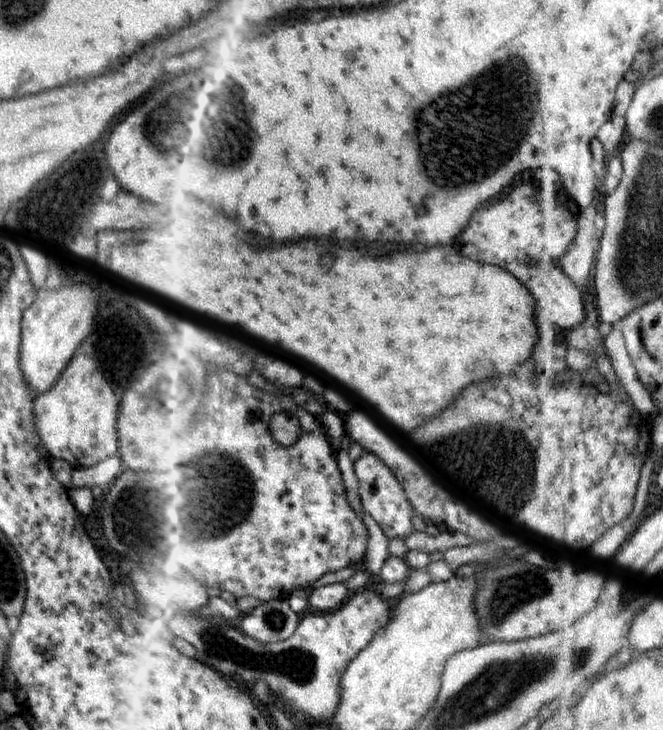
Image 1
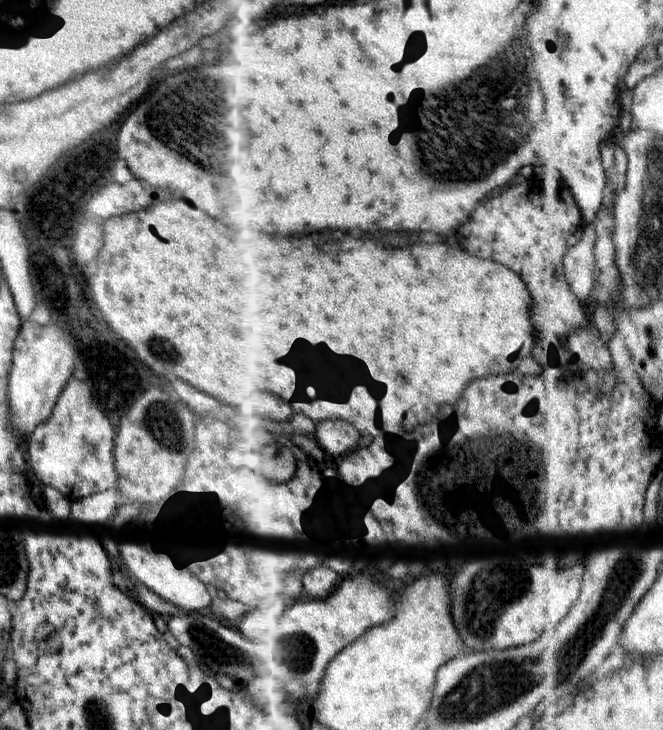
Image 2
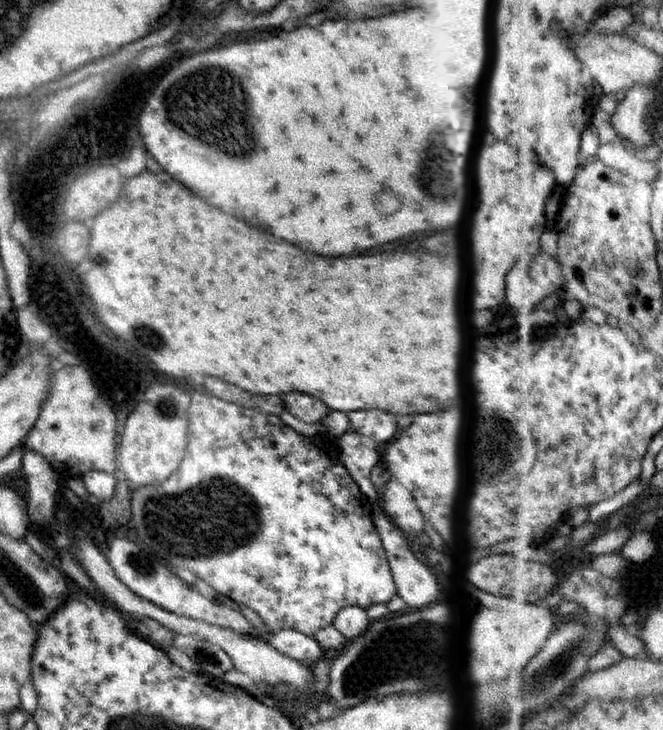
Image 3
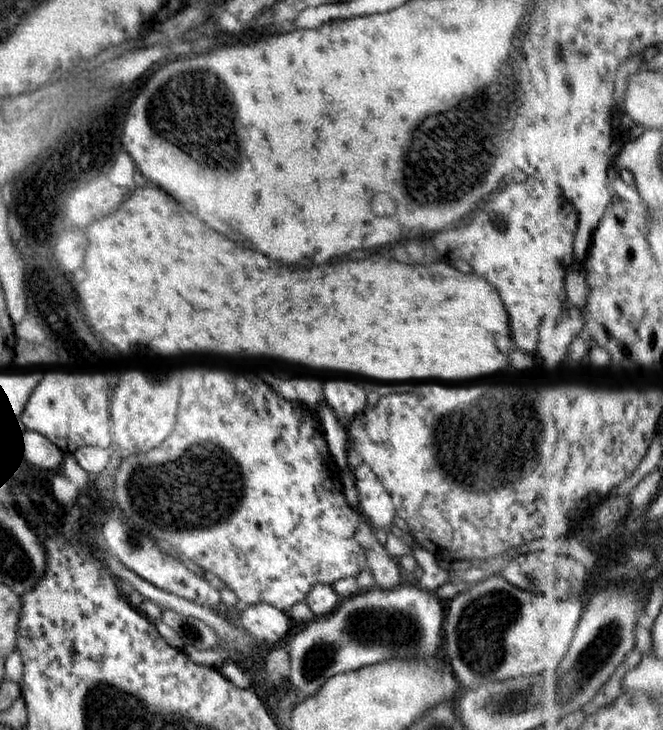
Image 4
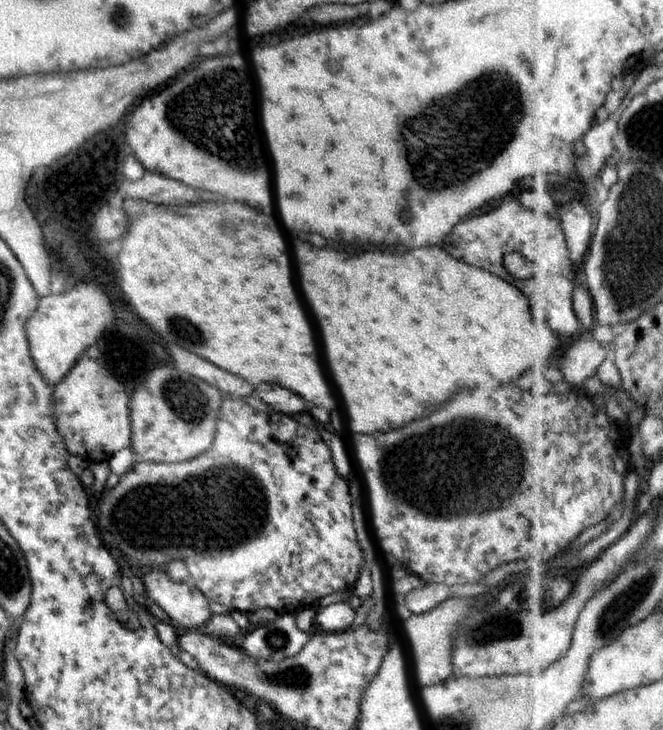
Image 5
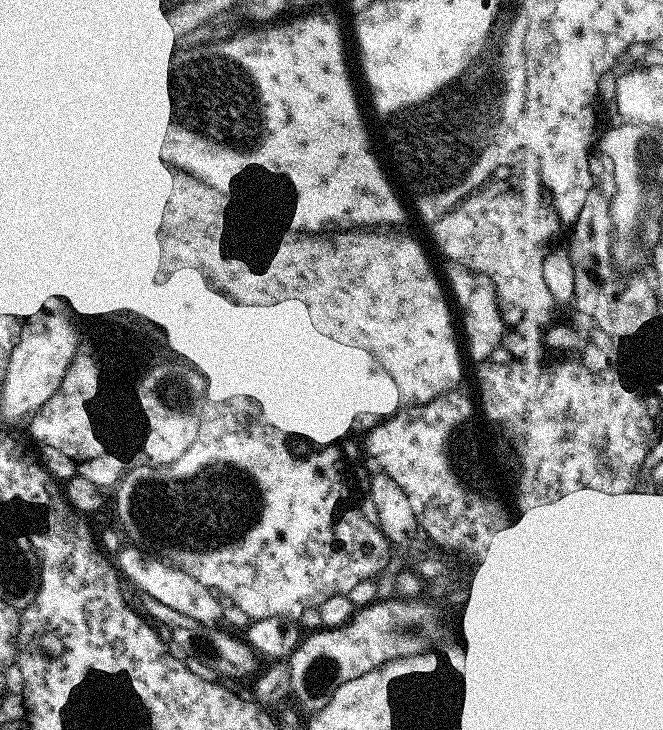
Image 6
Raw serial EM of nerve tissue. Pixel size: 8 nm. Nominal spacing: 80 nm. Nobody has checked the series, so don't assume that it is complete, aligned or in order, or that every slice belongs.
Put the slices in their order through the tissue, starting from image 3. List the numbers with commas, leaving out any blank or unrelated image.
3, 4, 6, 2, 1, 5

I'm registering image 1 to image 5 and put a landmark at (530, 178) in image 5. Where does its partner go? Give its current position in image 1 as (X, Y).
(539, 175)

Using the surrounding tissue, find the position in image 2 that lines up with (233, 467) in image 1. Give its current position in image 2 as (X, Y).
(230, 519)

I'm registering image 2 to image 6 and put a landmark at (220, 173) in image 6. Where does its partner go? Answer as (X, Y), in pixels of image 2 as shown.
(206, 196)

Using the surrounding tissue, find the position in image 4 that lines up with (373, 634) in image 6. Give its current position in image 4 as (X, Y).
(357, 628)

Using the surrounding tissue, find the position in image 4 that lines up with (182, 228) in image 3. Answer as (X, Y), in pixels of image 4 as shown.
(166, 240)

